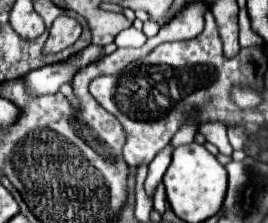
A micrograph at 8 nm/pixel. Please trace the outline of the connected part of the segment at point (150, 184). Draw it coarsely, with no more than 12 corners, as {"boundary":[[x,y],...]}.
{"boundary":[[172,147],[164,149],[148,165],[144,189],[153,198],[162,183],[170,161]]}

